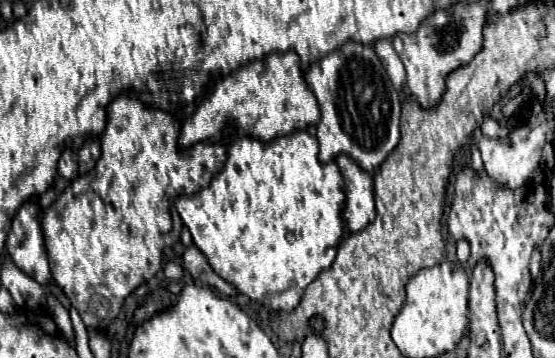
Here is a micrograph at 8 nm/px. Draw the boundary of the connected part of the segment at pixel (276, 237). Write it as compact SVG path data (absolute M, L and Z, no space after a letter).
M298 130L294 134L288 134L288 136L282 136L282 138L276 138L272 140L270 144L262 144L254 138L234 138L232 144L228 146L228 154L226 154L226 162L224 162L224 168L212 178L210 186L192 194L192 196L180 196L176 198L174 206L178 210L178 214L182 216L182 222L188 226L190 234L192 234L192 240L194 244L202 250L202 254L208 258L210 266L214 268L214 272L224 278L228 284L232 284L240 294L248 296L250 300L256 300L260 302L262 306L270 308L270 310L280 310L280 312L292 312L298 304L300 304L300 298L306 290L308 284L312 284L320 270L326 270L328 266L332 266L334 258L336 258L336 250L342 242L342 236L344 236L344 202L346 202L346 194L344 194L344 180L342 180L342 174L338 170L338 166L334 162L328 162L328 164L320 164L318 160L318 140L314 136L310 136L308 132L304 130Z

